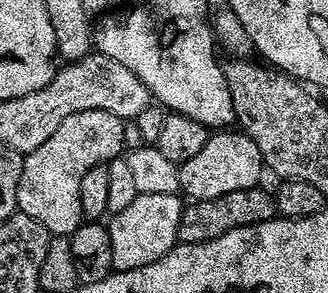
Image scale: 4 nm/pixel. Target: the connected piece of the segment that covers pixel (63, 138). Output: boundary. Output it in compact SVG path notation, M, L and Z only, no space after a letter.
M92 110L91 112L75 112L51 132L51 137L43 140L39 148L24 155L23 172L19 176L17 189L17 210L31 216L31 220L39 220L43 228L49 230L53 236L68 236L74 234L82 224L81 205L79 204L79 184L83 176L91 172L91 168L106 165L112 158L118 157L125 150L123 136L125 135L126 119L115 116L106 110Z

